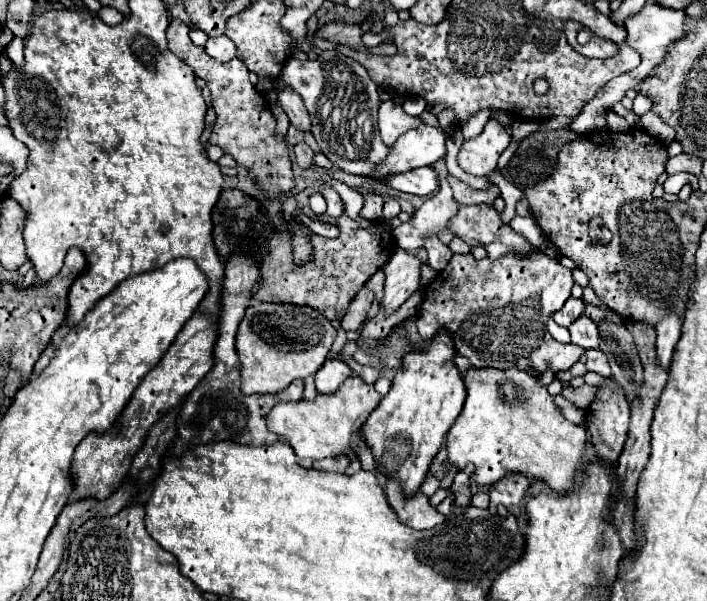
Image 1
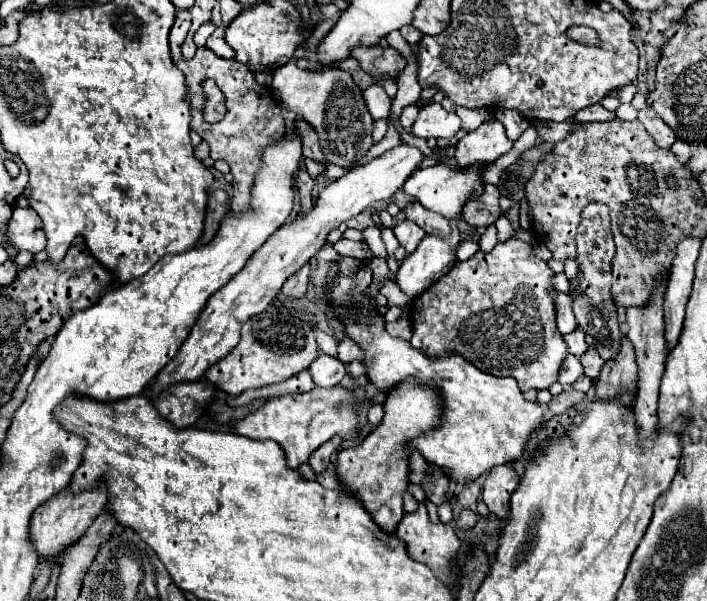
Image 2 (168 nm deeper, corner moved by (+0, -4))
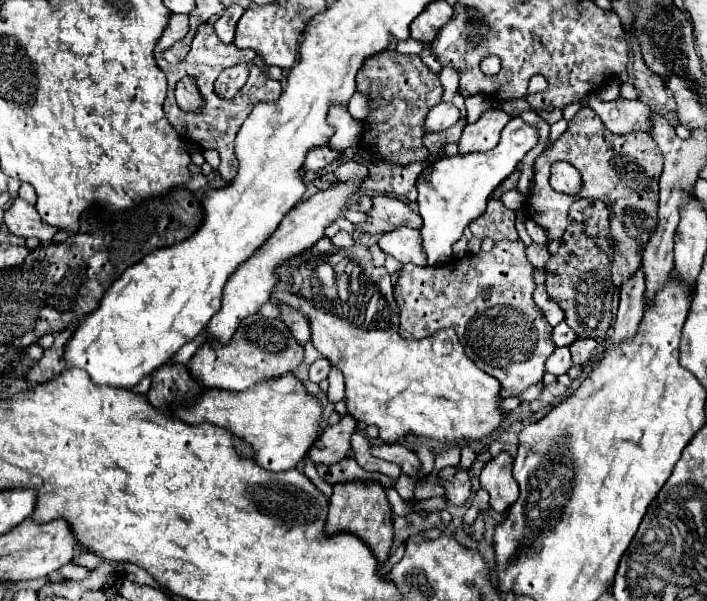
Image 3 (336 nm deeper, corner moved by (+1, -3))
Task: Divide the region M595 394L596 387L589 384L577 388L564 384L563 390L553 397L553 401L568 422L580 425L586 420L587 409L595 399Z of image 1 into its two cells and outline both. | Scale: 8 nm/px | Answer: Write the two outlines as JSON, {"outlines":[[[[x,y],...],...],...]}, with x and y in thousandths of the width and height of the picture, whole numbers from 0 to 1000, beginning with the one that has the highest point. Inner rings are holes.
{"outlines":[[[[798,639],[793,657],[806,671],[812,671],[816,679],[830,686],[837,667],[842,664],[843,644],[825,639],[820,644],[812,646],[805,639]]],[[[785,657],[782,667],[785,669],[785,676],[791,677],[793,691],[796,691],[803,702],[812,707],[820,707],[820,704],[829,699],[829,684],[816,679],[812,671],[802,667],[796,657]]]]}

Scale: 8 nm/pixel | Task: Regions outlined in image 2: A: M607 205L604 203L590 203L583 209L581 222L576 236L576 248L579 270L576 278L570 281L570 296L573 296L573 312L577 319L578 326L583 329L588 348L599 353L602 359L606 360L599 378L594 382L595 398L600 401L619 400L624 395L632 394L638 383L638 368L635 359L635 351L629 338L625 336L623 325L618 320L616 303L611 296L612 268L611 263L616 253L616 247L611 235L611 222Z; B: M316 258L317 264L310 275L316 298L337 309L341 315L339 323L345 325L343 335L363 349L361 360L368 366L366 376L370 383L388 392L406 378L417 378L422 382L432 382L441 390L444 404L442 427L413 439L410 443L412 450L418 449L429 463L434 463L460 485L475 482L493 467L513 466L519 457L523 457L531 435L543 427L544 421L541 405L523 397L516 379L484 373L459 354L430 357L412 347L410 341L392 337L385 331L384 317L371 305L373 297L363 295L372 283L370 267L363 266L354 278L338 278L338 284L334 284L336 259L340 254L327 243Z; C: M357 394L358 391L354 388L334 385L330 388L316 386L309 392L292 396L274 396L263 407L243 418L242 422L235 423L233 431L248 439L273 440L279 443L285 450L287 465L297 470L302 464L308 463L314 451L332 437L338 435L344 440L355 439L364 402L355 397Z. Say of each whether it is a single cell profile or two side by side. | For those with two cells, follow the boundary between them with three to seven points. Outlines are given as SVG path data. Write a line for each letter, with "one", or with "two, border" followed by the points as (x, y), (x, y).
A: two, border (624, 334), (621, 340), (621, 350), (612, 361), (606, 362)
B: one
C: one

